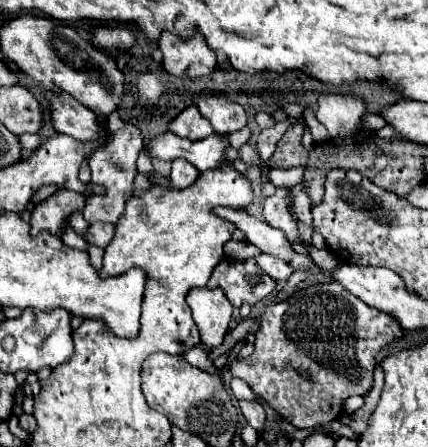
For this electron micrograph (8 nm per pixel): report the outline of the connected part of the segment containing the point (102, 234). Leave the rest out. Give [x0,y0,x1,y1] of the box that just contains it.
[84,223,114,247]

